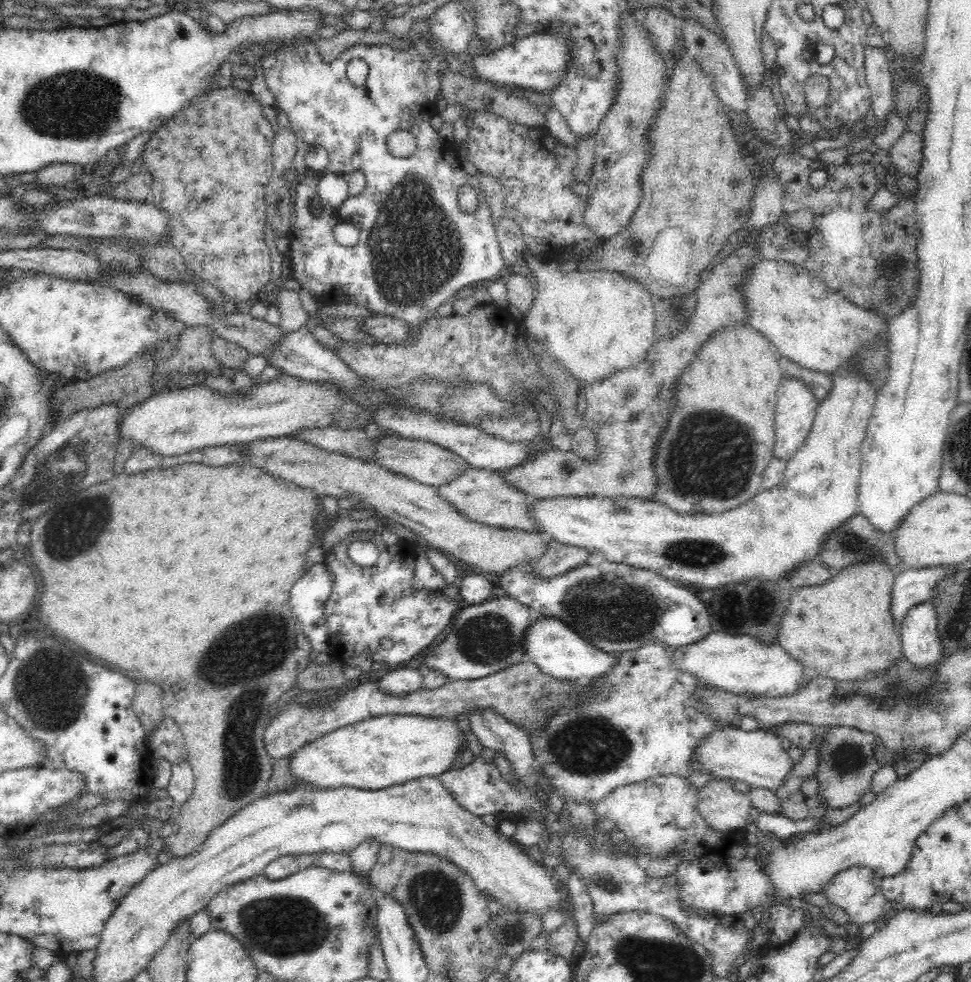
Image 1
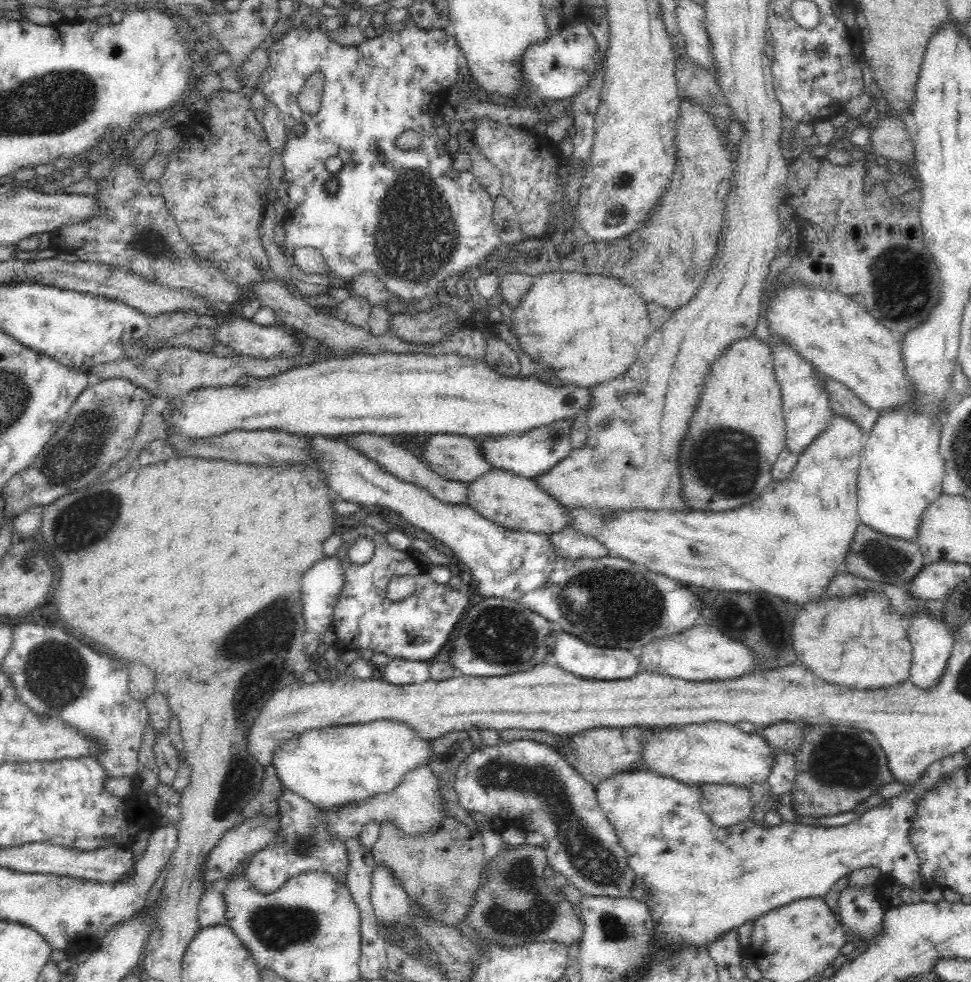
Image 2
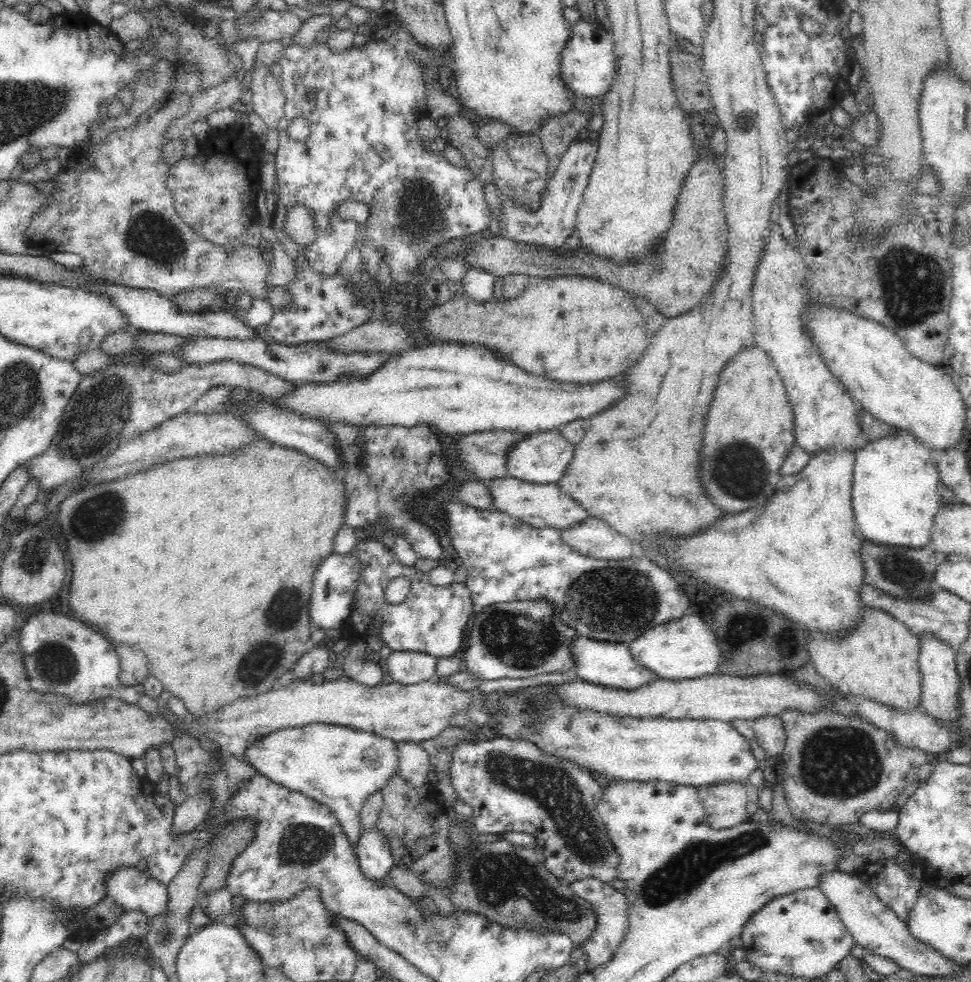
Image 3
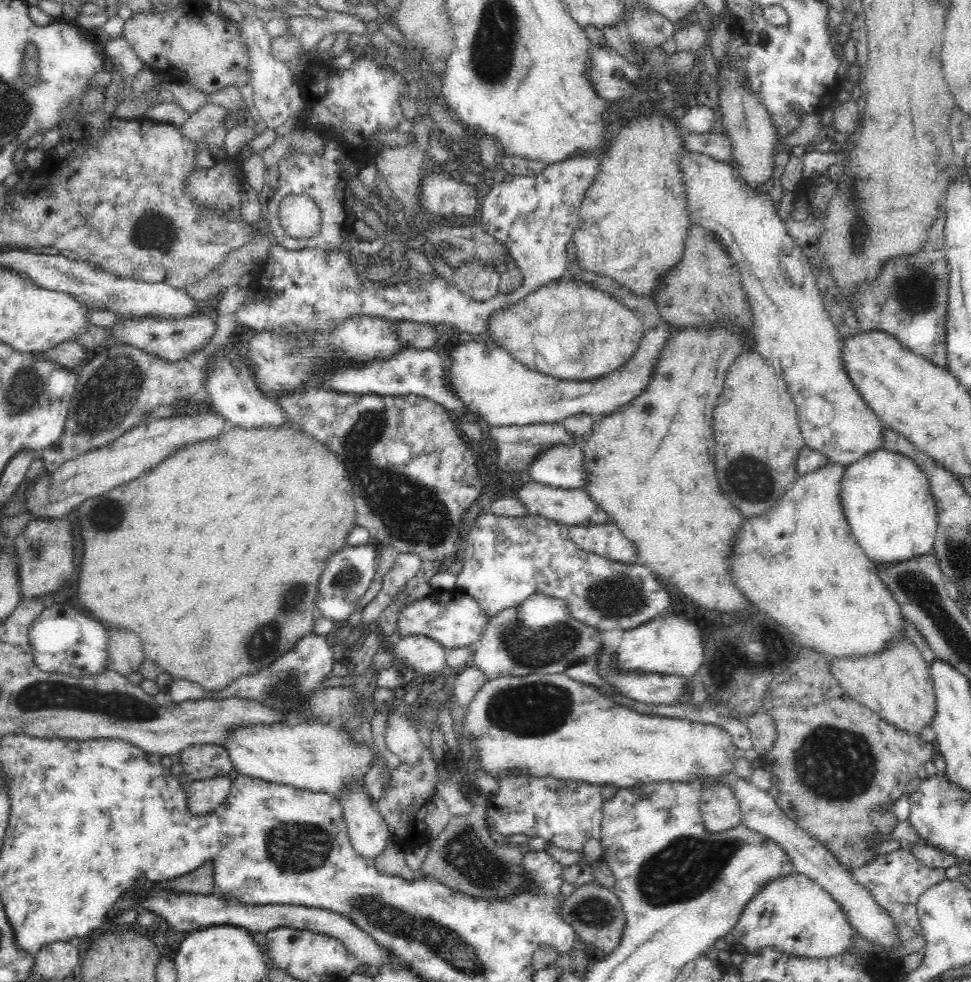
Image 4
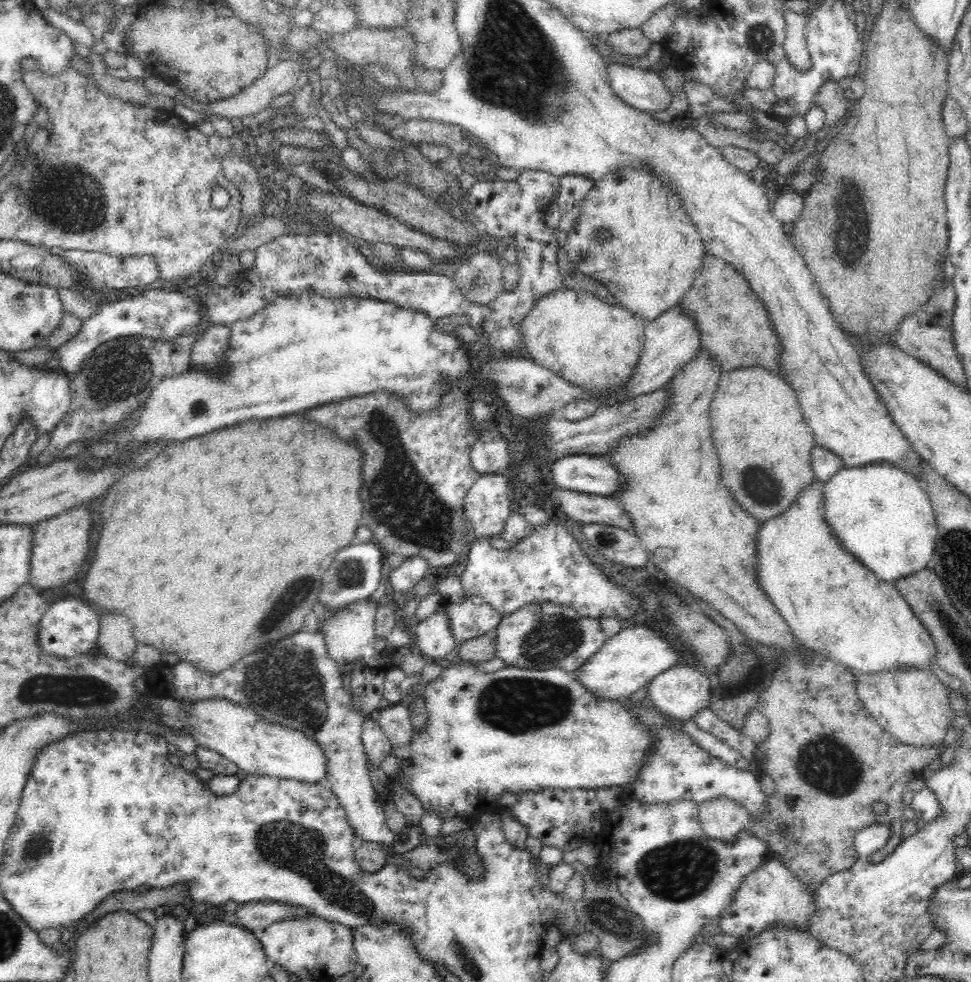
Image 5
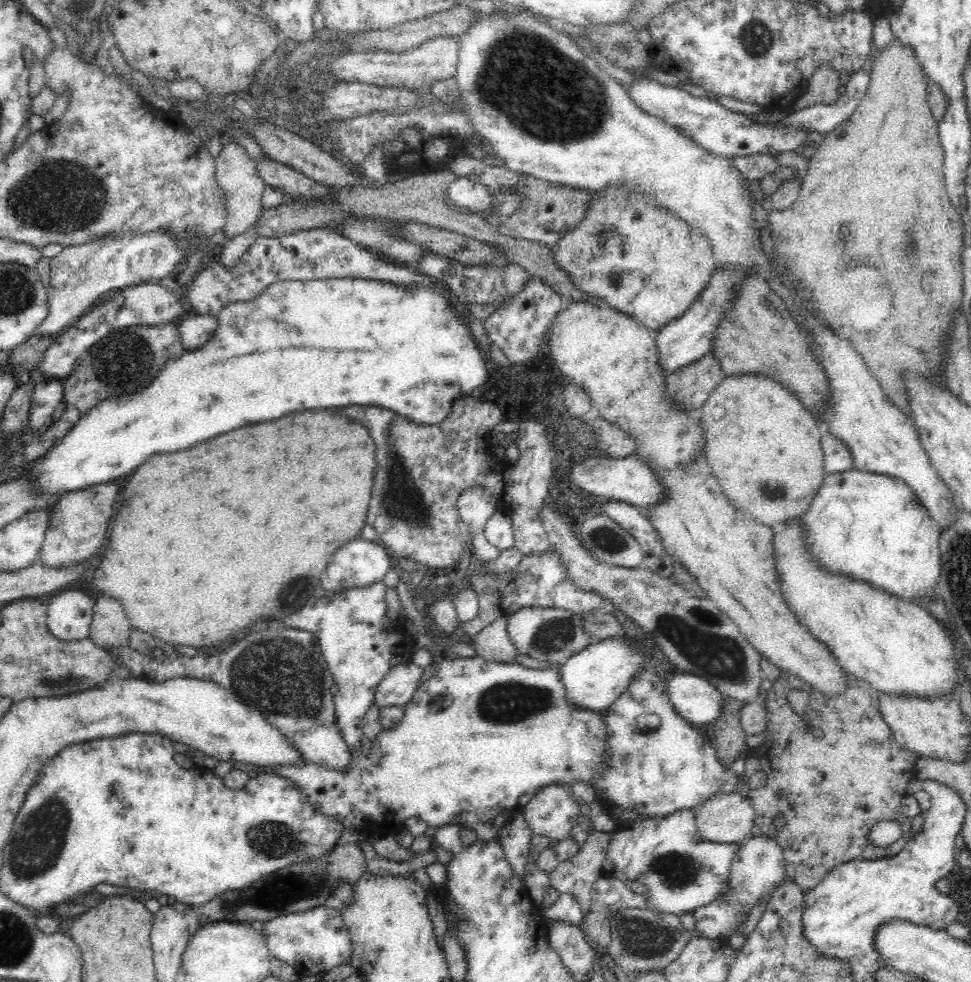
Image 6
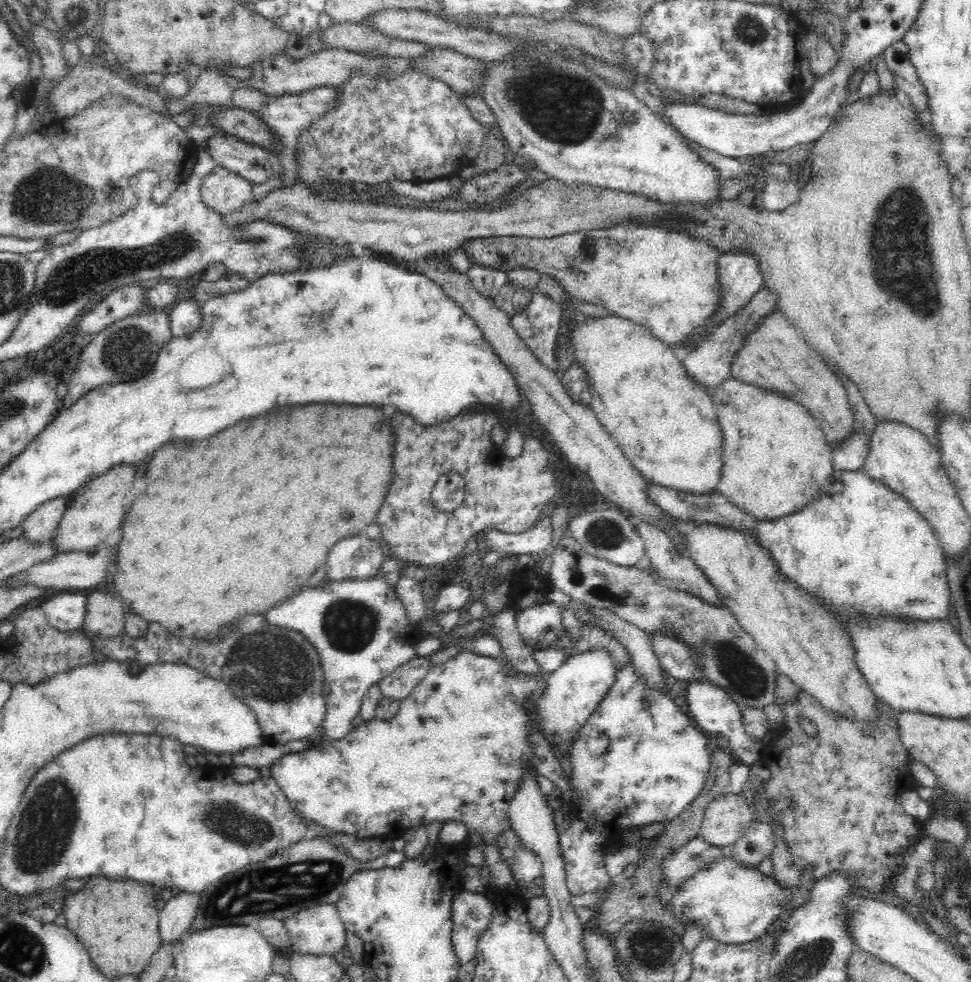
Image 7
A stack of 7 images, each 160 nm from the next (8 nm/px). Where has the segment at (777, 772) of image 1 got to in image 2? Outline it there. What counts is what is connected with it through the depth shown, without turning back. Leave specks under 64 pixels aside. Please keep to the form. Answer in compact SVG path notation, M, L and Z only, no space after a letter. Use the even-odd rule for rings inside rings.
M724 722L682 725L658 731L647 738L641 768L688 785L733 785L749 788L766 785L768 782L776 756L773 749L760 732L746 733L736 725Z

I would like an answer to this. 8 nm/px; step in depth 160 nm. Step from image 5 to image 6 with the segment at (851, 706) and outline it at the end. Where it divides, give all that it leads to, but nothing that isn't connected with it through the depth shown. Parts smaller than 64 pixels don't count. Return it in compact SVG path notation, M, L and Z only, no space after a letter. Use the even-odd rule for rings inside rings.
M782 671L769 691L760 698L767 713L767 741L752 748L752 755L759 759L760 770L767 775L768 782L762 788L747 792L747 798L755 810L755 818L749 835L745 835L744 839L768 837L776 841L785 858L786 878L794 881L804 894L816 888L830 869L852 860L890 858L900 852L913 836L910 819L902 812L902 799L908 795L907 779L914 776L915 764L920 756L917 752L902 748L894 740L890 727L885 724L879 710L878 691L856 676L845 672L845 677L849 678L846 691L840 694L824 694L812 689L794 674ZM794 689L809 694L808 706L802 716L795 713L788 702L787 696ZM813 728L819 728L822 736L816 737L812 732ZM822 760L828 762L824 764ZM778 790L782 790L786 798L780 800L775 797ZM778 812L784 814L786 825L776 831L772 826L772 818ZM878 820L896 820L900 823L903 833L894 844L882 848L868 841L870 828Z

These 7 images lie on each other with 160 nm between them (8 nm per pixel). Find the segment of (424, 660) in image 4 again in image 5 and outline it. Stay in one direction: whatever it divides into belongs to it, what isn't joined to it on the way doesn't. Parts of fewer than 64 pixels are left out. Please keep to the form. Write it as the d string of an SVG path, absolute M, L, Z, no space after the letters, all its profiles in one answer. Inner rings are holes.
M438 611L417 622L413 635L419 655L429 662L441 662L457 646L450 634L446 613Z

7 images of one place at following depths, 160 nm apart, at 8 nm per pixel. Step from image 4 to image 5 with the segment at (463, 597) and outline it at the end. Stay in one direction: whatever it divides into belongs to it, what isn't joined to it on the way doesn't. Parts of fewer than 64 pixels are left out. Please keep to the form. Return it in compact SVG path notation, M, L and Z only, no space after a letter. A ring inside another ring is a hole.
M472 594L459 602L445 601L436 611L446 613L450 634L458 645L493 632L503 617L484 599Z

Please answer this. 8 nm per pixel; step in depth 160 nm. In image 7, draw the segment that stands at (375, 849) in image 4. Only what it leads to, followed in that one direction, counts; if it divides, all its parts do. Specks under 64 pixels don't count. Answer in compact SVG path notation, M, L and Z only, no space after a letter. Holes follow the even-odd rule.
M246 615L236 618L228 626L231 633L218 644L209 644L206 639L192 637L176 637L158 623L150 623L148 632L140 639L130 639L126 635L114 638L92 639L94 649L110 657L112 661L129 664L135 671L141 671L146 666L174 664L175 666L190 666L194 670L207 675L209 678L220 680L227 684L228 689L246 704L256 715L262 734L267 744L286 744L290 741L306 741L304 750L318 749L327 741L321 732L328 706L324 698L325 685L322 662L316 648L299 632L284 627L278 627L262 620L262 615Z

